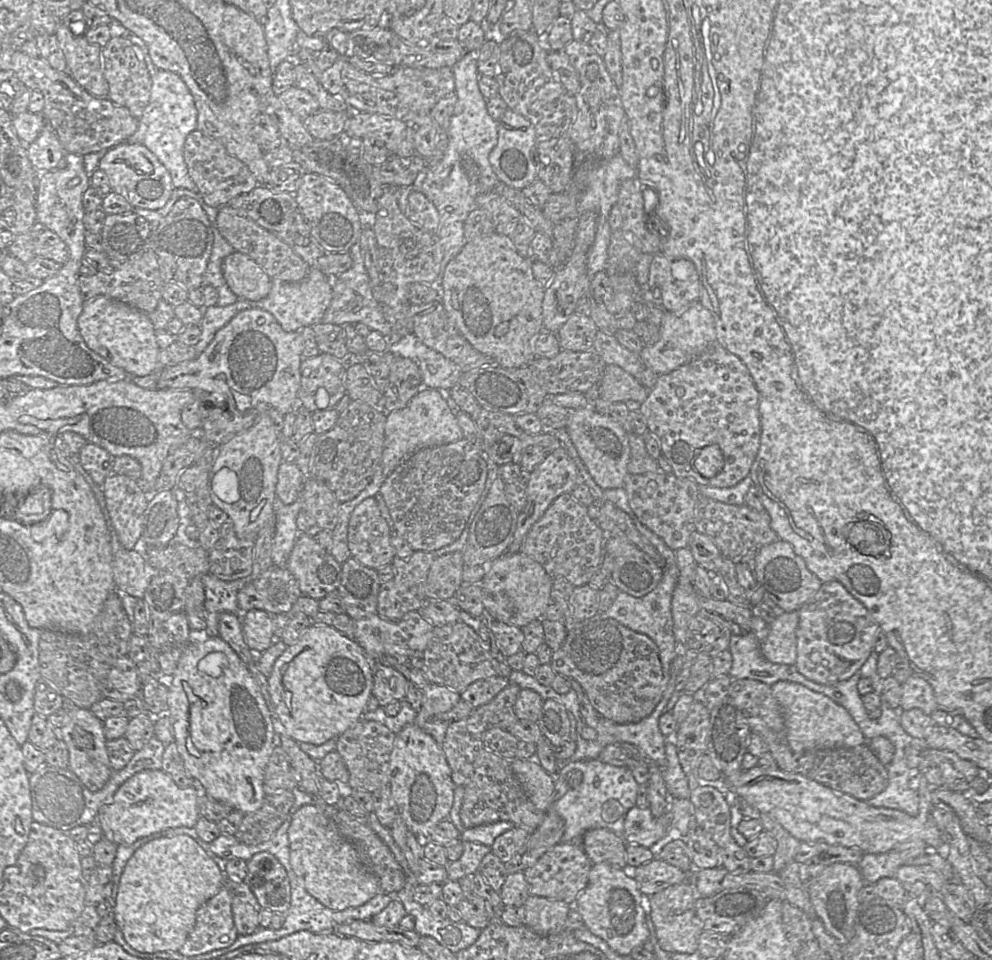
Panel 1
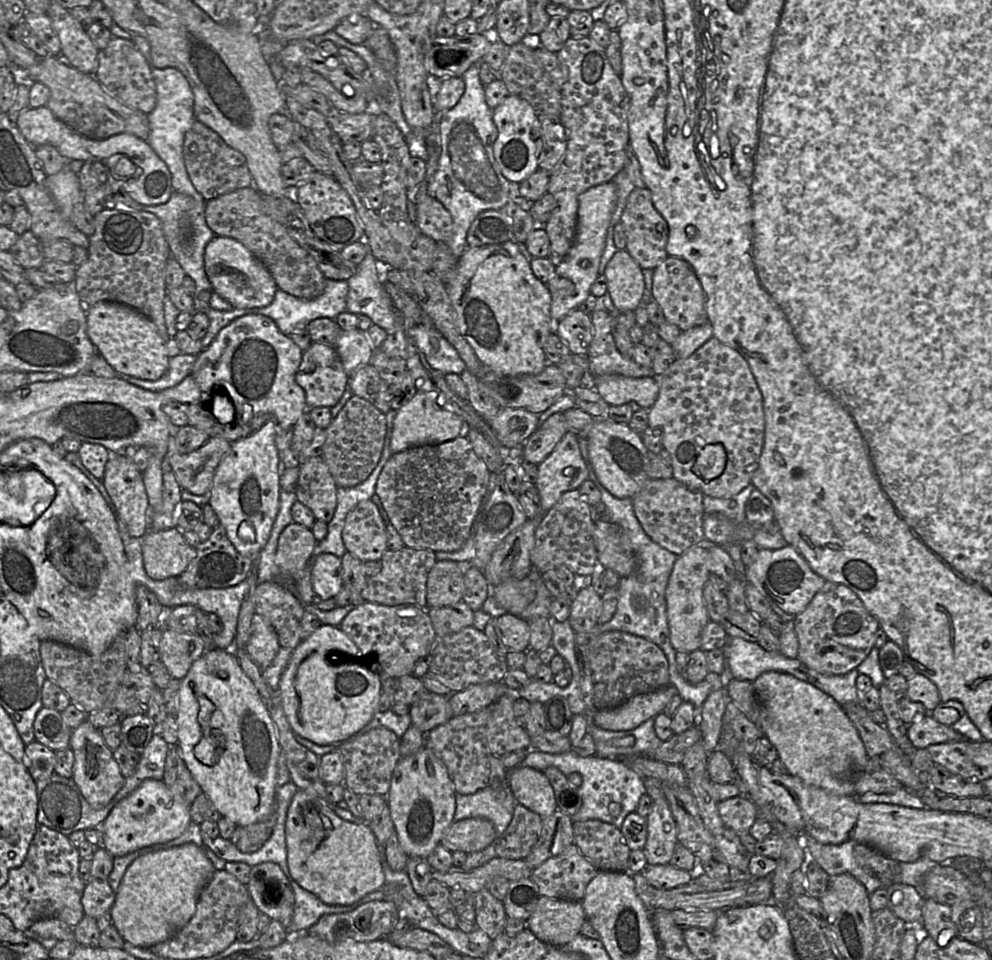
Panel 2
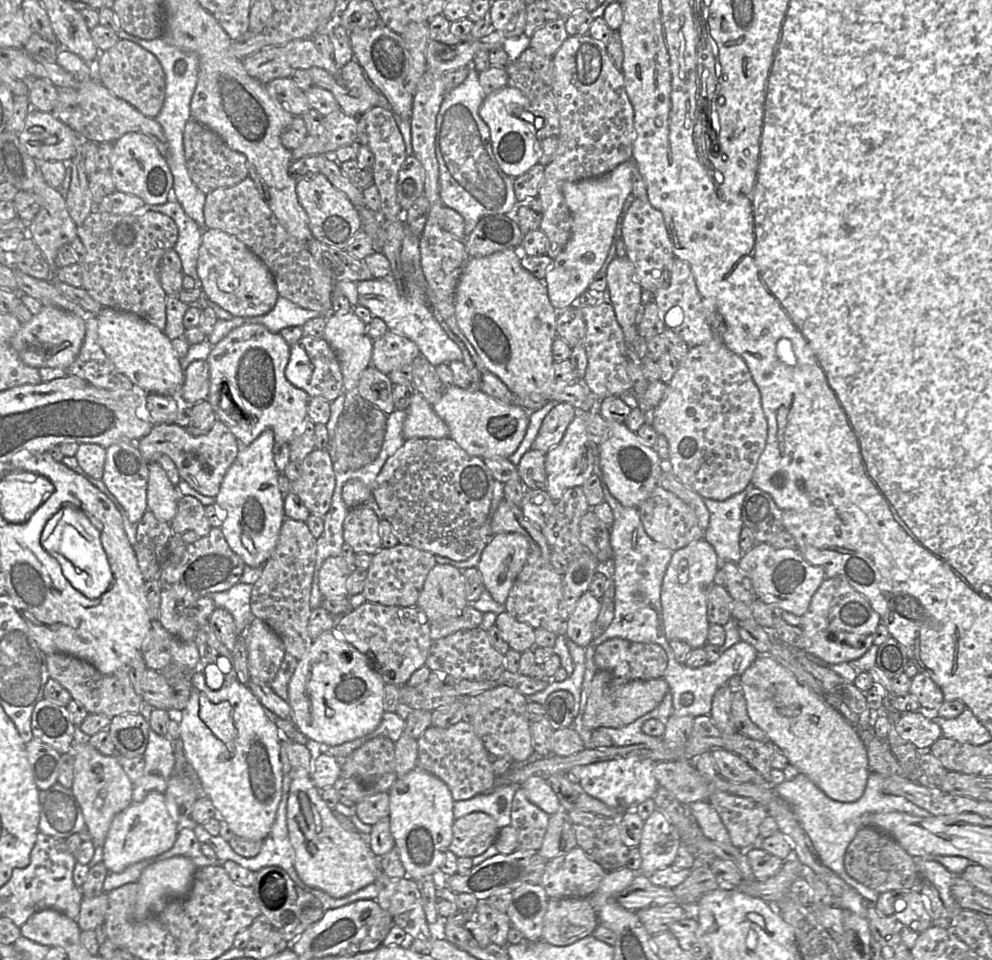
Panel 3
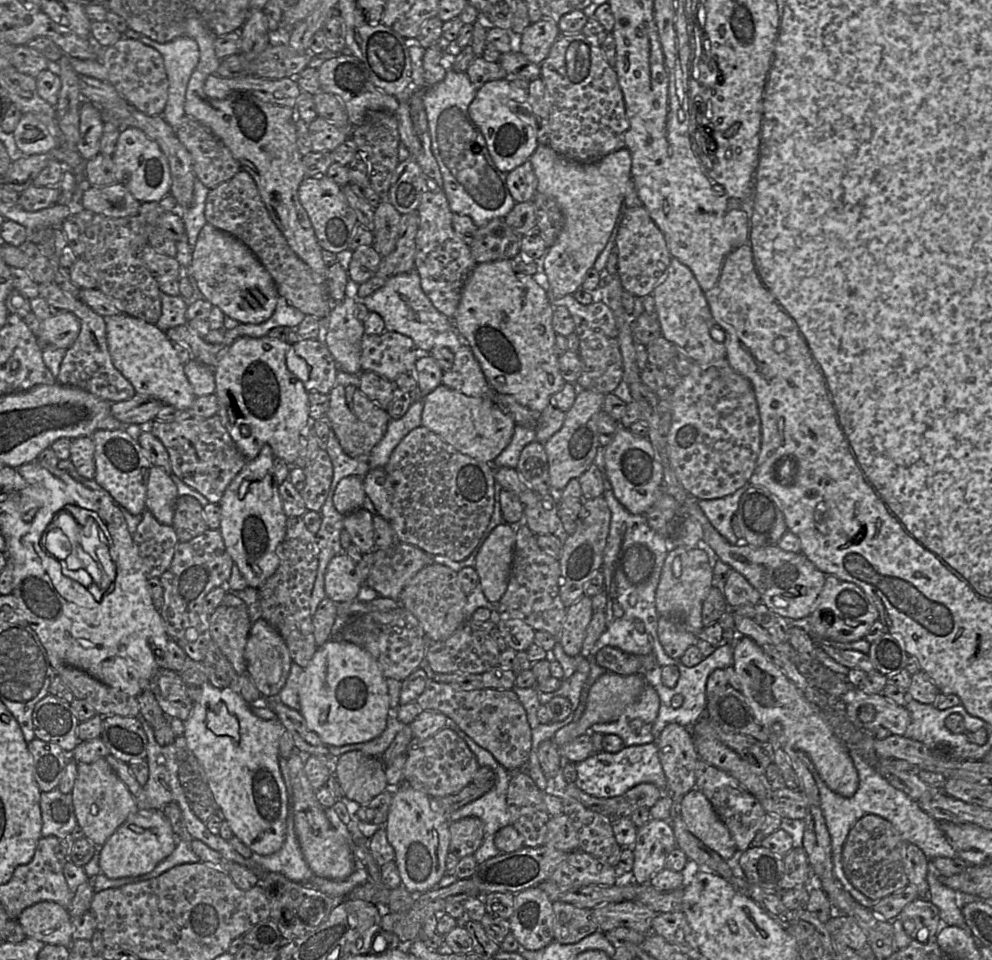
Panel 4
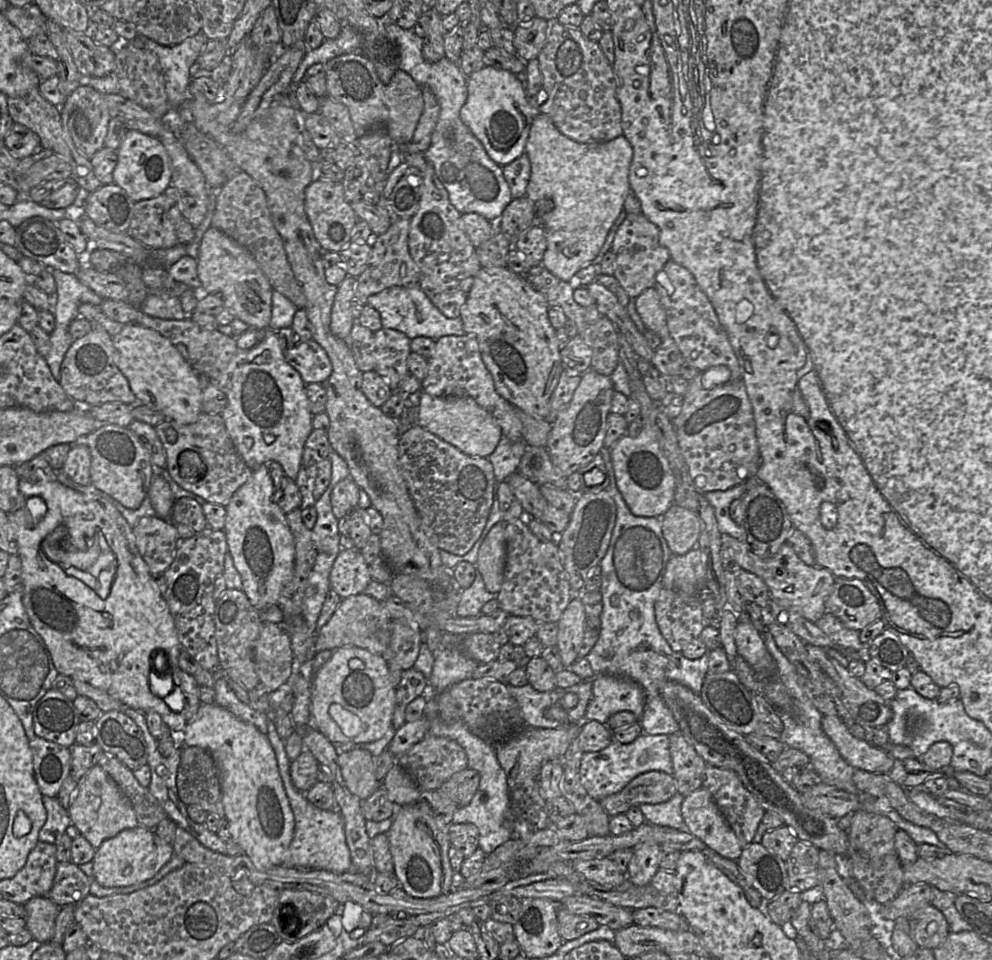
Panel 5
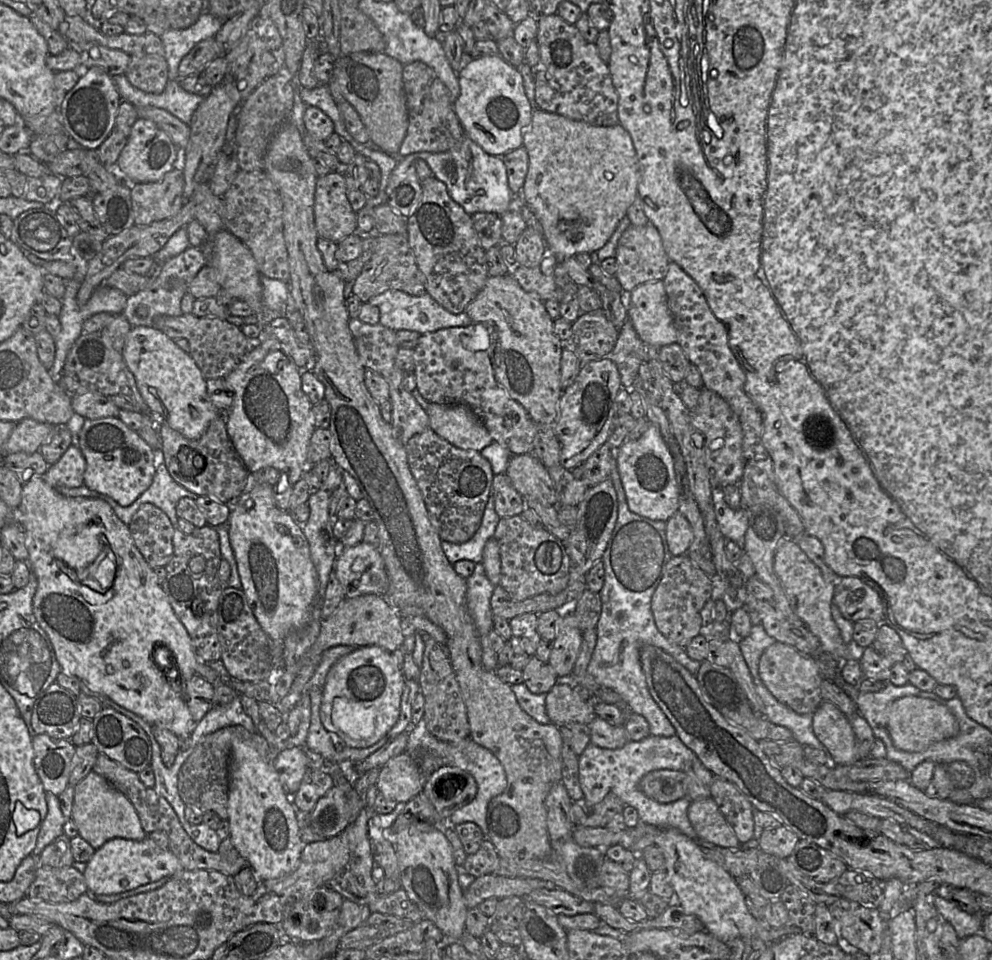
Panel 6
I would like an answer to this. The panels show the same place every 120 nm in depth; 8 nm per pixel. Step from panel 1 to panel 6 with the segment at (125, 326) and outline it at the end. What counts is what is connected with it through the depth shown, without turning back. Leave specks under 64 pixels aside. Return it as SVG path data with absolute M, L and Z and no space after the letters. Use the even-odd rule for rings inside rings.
M146 326L132 327L126 335L121 354L156 421L167 423L184 437L196 440L211 421L223 415L210 401L206 379L193 358L160 330Z

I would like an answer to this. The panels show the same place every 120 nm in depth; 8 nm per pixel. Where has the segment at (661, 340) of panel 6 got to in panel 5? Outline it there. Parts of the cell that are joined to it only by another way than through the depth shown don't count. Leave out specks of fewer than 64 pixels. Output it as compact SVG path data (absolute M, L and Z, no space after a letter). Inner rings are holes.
M654 286L647 288L635 298L635 306L648 330L656 333L661 339L670 337L666 313Z

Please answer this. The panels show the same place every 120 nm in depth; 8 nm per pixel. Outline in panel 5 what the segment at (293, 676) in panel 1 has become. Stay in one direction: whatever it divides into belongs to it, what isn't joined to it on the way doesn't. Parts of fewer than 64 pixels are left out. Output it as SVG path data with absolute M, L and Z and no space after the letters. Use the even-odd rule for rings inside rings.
M357 646L337 648L312 678L310 726L332 743L381 739L392 726L396 689L391 682L389 663L383 656Z

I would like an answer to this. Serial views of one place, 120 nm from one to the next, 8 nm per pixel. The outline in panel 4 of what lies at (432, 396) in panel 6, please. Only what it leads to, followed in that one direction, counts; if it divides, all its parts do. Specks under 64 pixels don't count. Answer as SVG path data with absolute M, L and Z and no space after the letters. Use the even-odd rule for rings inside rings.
M466 343L454 352L453 367L443 373L441 384L472 397L491 397L494 392Z

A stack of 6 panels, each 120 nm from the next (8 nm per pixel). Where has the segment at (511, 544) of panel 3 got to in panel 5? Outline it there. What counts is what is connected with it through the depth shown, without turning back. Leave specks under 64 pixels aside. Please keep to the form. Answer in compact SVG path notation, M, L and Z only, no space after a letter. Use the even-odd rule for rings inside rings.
M500 521L490 529L480 546L478 558L475 564L476 570L481 574L487 591L493 594L499 593L504 578L504 568L506 562L505 524L506 522Z

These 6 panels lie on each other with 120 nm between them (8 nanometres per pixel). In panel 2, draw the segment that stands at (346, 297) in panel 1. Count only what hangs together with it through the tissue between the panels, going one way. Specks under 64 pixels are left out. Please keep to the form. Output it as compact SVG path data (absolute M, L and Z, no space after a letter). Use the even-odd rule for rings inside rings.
M371 252L366 255L362 262L356 266L354 275L346 280L348 284L346 311L356 315L364 314L368 316L373 324L384 329L387 334L391 334L398 323L398 312L389 294L382 286L382 283L387 281L385 278L386 268L392 267L386 267L382 262L376 260Z

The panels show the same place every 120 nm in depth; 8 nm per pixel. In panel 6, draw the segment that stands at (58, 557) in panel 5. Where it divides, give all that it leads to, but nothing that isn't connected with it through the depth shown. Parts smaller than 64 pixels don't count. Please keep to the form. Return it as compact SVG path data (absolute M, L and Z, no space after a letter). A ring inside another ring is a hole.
M104 535L99 536L103 550L93 563L76 571L78 581L92 590L105 593L112 585L116 573L116 557Z

